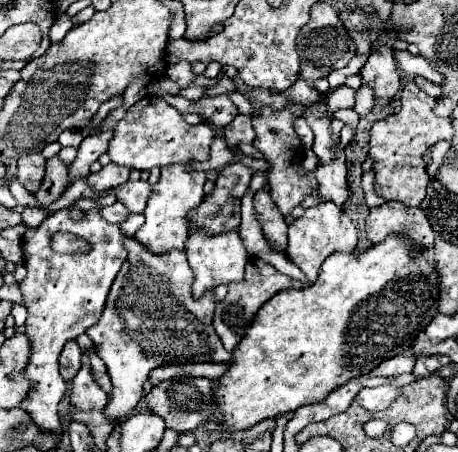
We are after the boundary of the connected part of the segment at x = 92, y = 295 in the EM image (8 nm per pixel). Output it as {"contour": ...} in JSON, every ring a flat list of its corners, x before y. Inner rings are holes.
{"contour":[[60,209,58,213,46,217,38,229,28,229,22,239,24,265,28,269,26,279,20,283,28,309,24,333,32,339,32,355,28,367,24,369,24,377,32,383,32,387,20,407,32,415,32,421,40,427,40,431,56,431,56,435,62,435,64,431,58,415,58,403,66,391,66,381,58,373,58,355,68,341,76,339,100,319,110,285,126,259,122,239,124,235,120,227,112,227,100,219,98,209,86,211,82,221,72,221,68,211],[59,231,68,231,86,239,92,245,92,251,88,255,60,255,52,251,50,239]]}

